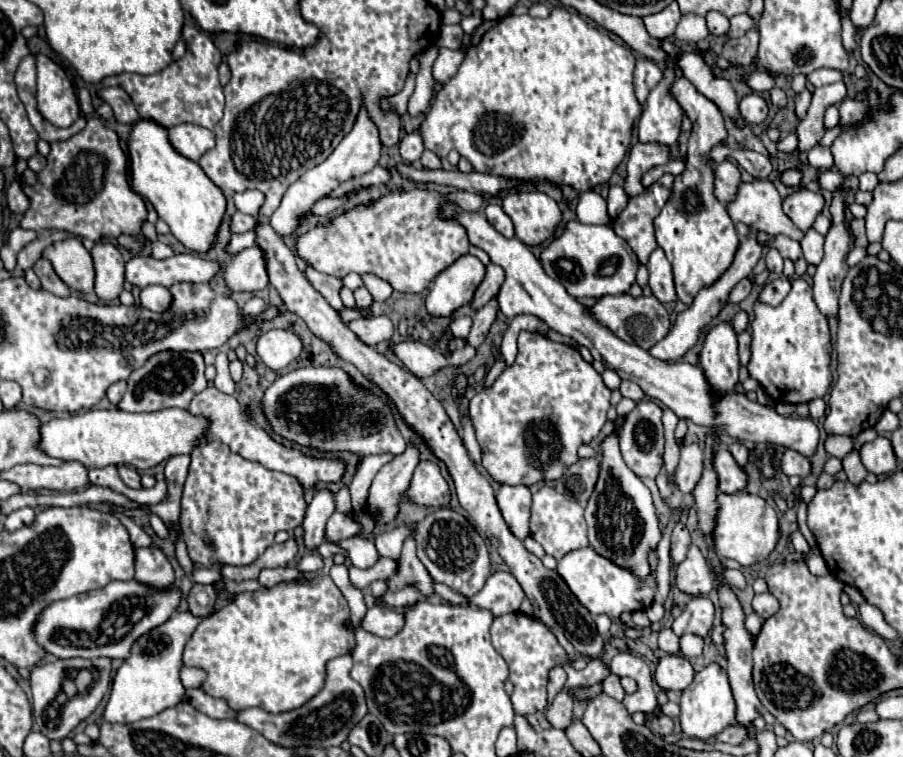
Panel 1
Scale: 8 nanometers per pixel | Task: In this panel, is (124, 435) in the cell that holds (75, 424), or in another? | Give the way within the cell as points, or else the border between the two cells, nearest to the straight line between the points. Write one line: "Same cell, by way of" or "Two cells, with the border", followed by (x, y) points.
Same cell, by way of (108, 436)

